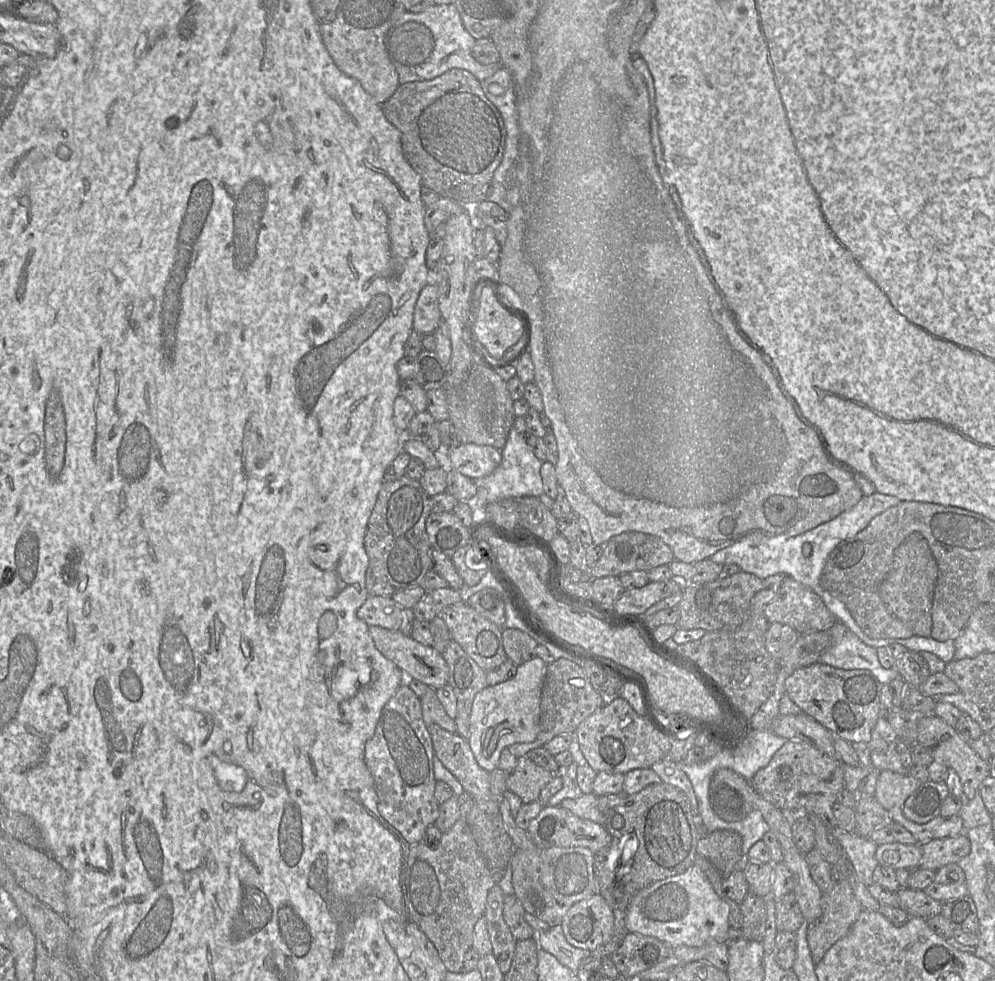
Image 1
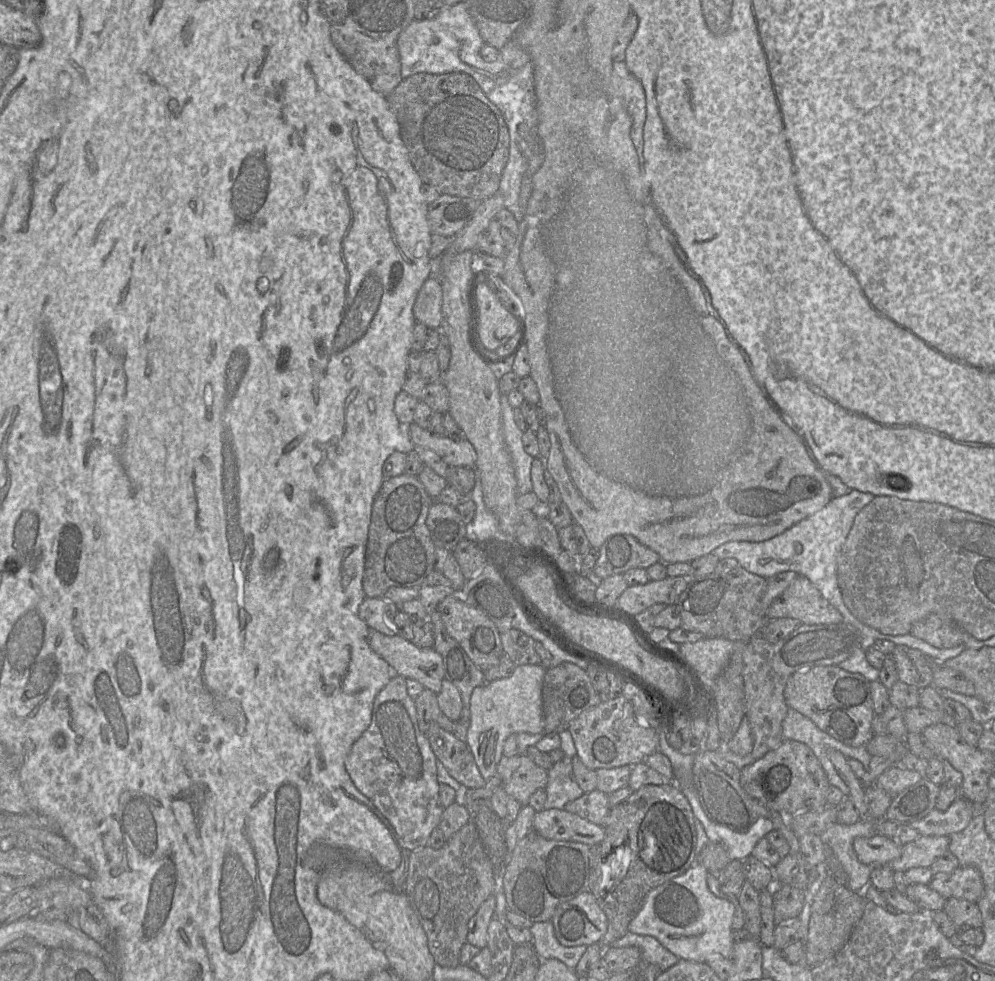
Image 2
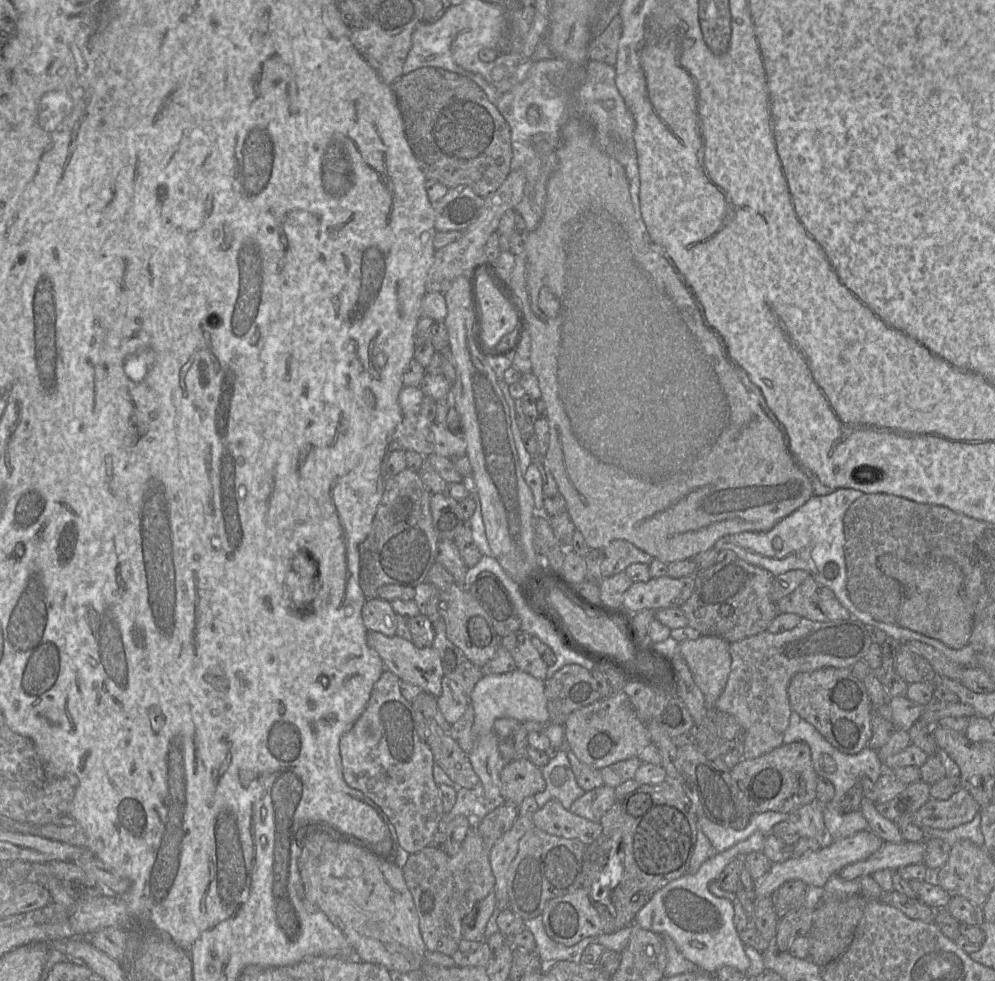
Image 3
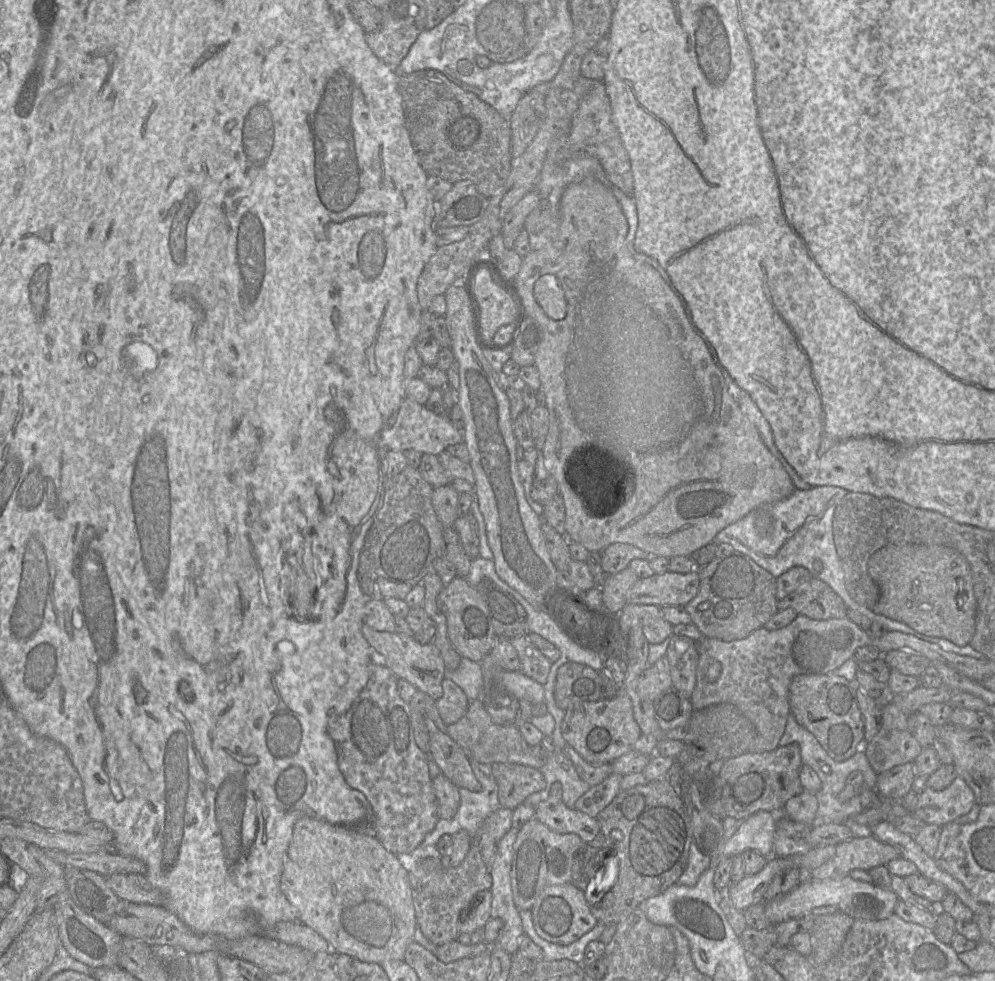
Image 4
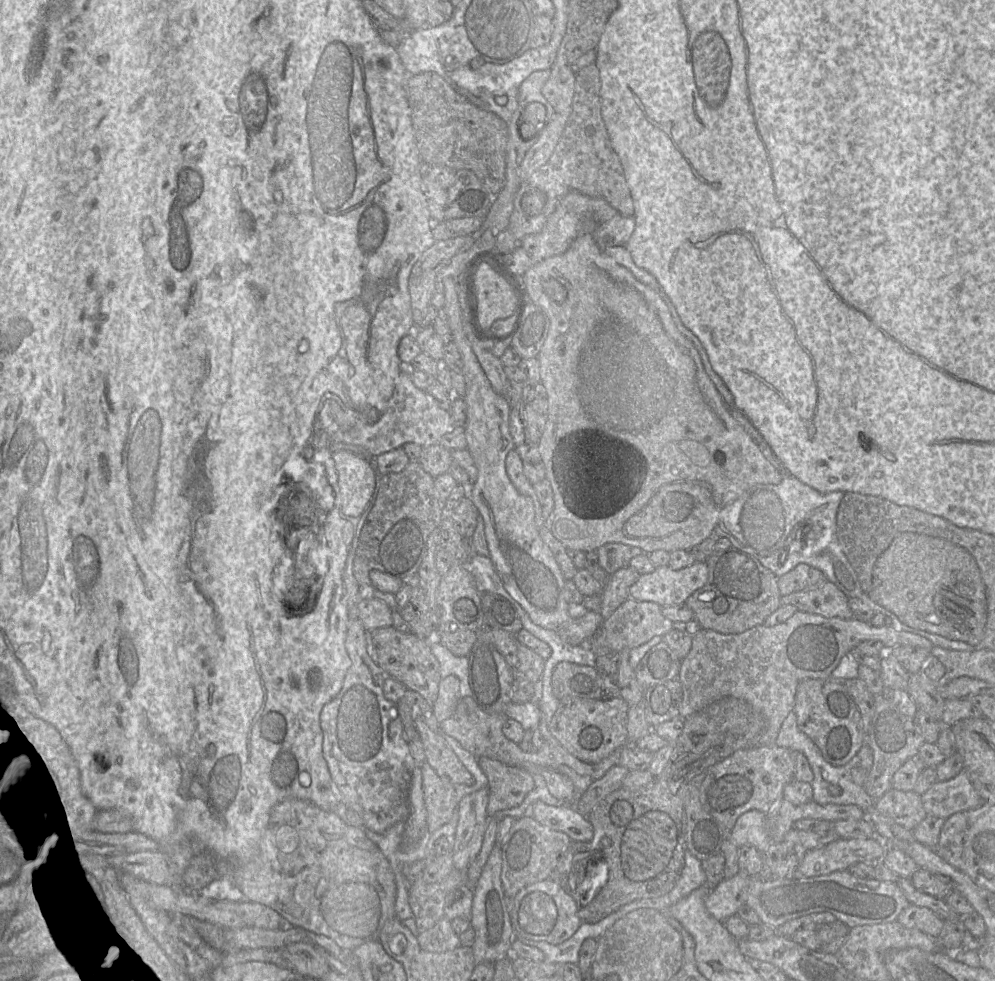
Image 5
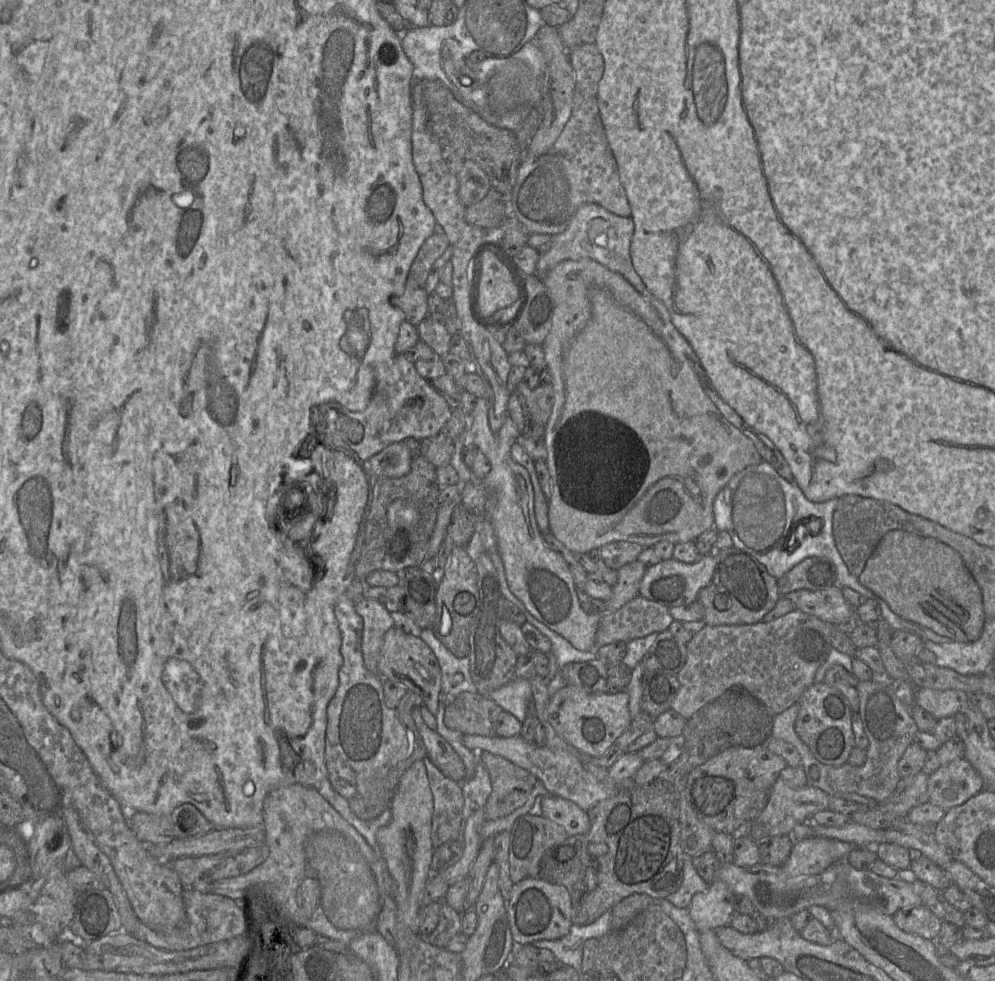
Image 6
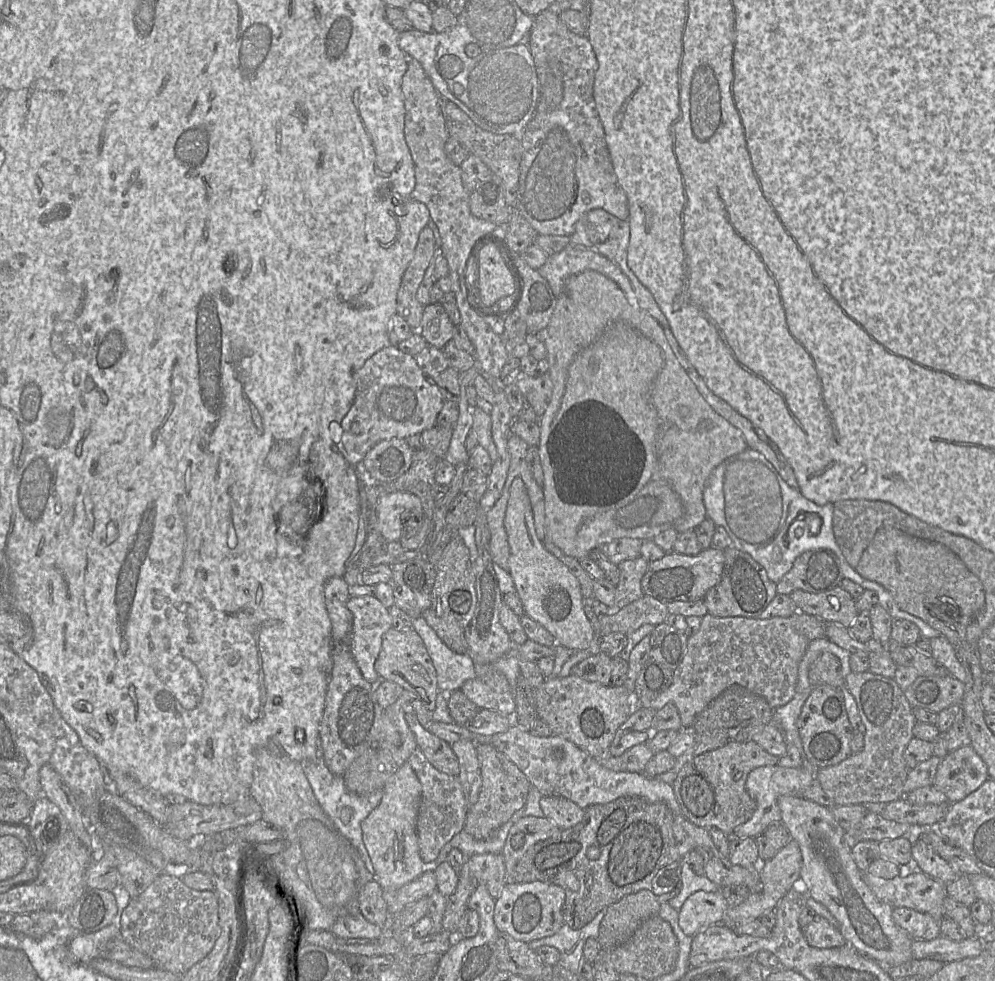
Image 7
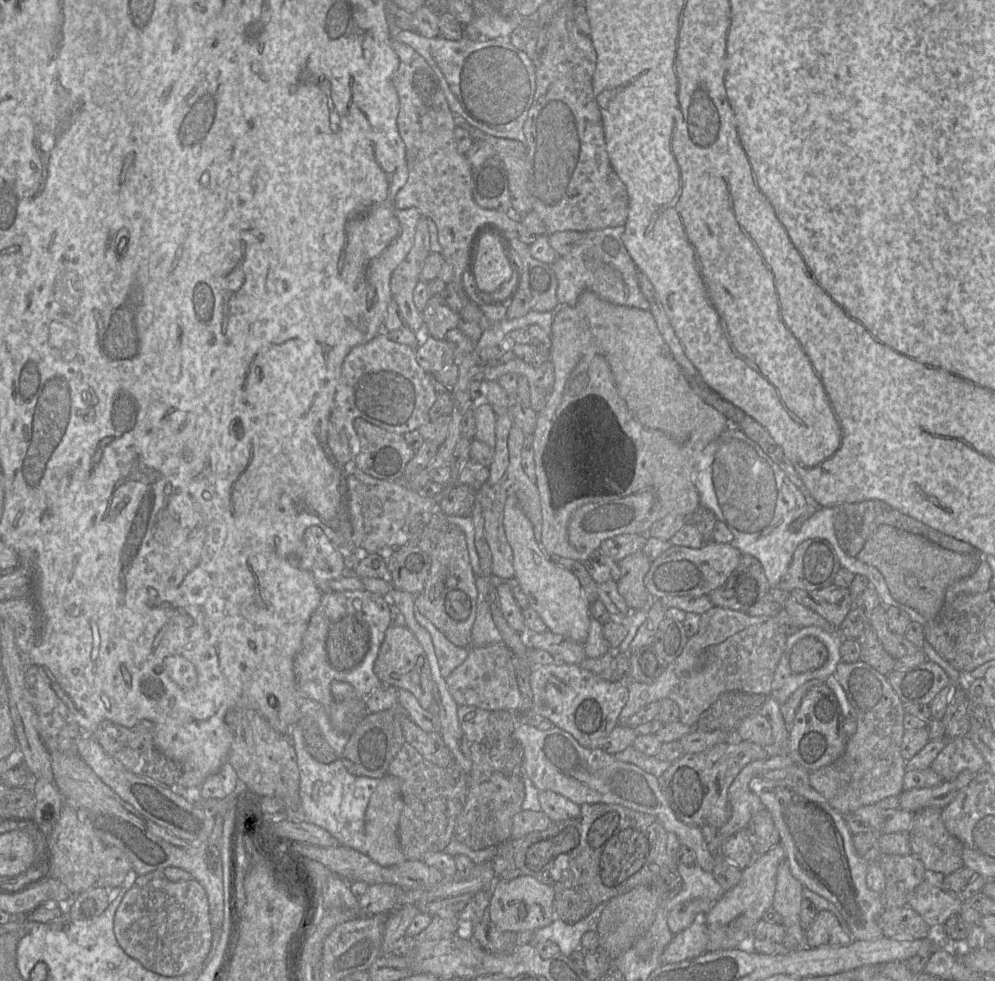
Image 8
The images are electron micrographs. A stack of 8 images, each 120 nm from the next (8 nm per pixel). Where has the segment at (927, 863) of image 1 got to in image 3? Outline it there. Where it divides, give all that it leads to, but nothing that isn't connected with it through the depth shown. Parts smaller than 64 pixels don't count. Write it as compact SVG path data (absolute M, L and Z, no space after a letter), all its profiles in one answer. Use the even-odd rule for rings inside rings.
M925 841L884 842L878 851L864 860L846 865L838 875L845 880L853 880L883 869L897 871L907 865L922 863L925 851Z

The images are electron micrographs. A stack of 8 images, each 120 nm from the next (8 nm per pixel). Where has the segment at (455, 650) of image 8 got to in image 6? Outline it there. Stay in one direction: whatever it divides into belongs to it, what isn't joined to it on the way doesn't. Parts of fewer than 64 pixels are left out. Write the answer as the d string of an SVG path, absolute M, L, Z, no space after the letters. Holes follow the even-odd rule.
M424 629L420 632L420 638L431 648L436 658L438 659L441 669L441 694L448 694L448 696L457 697L461 692L477 692L476 686L470 674L470 660L469 657L457 658L455 657L434 635L431 629ZM456 673L462 673L464 680L459 684L453 683L453 676Z

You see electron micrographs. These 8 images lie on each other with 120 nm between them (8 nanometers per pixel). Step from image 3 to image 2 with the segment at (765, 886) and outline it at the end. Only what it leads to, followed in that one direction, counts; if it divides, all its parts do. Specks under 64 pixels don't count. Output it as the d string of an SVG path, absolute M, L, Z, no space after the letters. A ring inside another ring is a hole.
M877 833L868 838L856 838L853 848L858 860L870 866L887 865L901 855L901 844L896 839Z

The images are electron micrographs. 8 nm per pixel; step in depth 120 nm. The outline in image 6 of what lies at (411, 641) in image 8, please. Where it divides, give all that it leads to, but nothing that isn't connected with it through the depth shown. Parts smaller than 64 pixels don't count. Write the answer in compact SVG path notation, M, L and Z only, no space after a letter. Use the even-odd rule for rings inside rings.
M396 627L389 629L381 647L378 675L384 680L398 682L408 691L417 693L429 711L433 715L437 714L441 690L441 669L435 654L420 637L405 633Z

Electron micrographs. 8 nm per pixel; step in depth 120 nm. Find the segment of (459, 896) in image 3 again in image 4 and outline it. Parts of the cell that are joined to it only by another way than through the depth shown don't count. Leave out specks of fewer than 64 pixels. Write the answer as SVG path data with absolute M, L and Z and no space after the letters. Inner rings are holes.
M477 837L472 841L466 857L459 866L444 869L440 859L428 857L409 871L409 881L416 922L423 935L436 946L458 938L459 913L463 908L480 899L479 893L490 890L492 885L490 869L482 859Z

